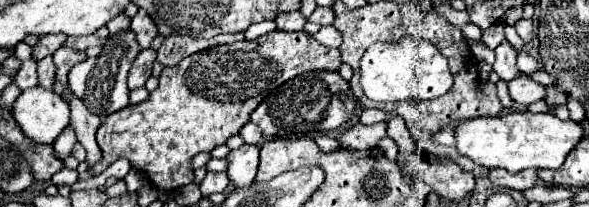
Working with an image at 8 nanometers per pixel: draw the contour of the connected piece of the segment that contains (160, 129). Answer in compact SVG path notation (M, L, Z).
M272 31L254 41L238 41L228 45L216 45L206 51L198 51L180 61L180 65L164 67L158 87L150 97L138 105L128 105L114 115L108 115L98 129L98 145L102 149L102 161L90 165L92 175L100 175L116 159L128 159L138 171L144 171L148 179L162 191L176 191L194 181L192 157L200 151L212 151L224 145L232 135L236 135L242 125L248 123L250 113L262 103L262 99L282 83L294 79L296 75L308 71L338 71L342 65L340 51L322 47L312 35Z

